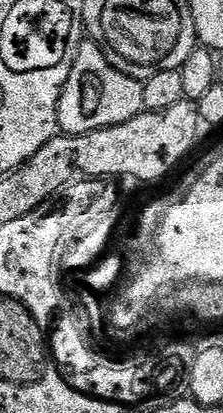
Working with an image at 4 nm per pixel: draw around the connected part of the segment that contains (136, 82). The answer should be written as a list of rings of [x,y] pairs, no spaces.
[[[80,41],[69,80],[65,80],[65,88],[59,97],[59,130],[64,135],[88,134],[94,130],[125,124],[144,113],[144,104],[140,79],[125,76],[125,72],[113,68],[96,42]]]

